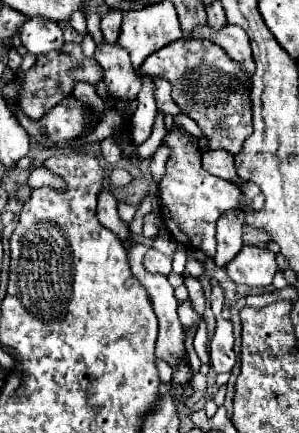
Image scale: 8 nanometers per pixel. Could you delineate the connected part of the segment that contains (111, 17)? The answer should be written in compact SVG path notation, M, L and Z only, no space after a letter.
M111 11L101 17L101 31L103 31L107 43L117 43L119 27L121 27L121 13L119 11Z

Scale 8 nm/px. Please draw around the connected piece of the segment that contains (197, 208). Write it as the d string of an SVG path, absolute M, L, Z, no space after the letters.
M177 125L167 132L163 143L169 143L171 157L167 161L167 173L159 181L159 201L163 223L173 239L181 245L203 251L207 257L215 253L215 221L221 213L235 209L241 195L239 187L231 181L215 177L201 167L201 155L197 139Z

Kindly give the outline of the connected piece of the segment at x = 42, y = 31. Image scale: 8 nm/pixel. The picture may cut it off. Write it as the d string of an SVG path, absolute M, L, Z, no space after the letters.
M33 17L33 19L27 19L25 25L21 27L21 43L33 55L49 53L53 49L61 49L63 31L55 21Z

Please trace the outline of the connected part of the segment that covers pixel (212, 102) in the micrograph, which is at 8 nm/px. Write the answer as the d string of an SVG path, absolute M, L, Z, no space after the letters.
M177 39L173 45L165 45L165 49L159 49L153 53L153 57L147 57L141 65L141 73L151 77L163 77L173 85L173 101L181 107L185 115L189 115L199 129L203 131L203 137L207 139L209 149L225 149L231 155L237 155L253 131L253 111L251 111L251 81L247 73L241 69L241 63L229 59L229 55L215 43L203 41L203 39Z

